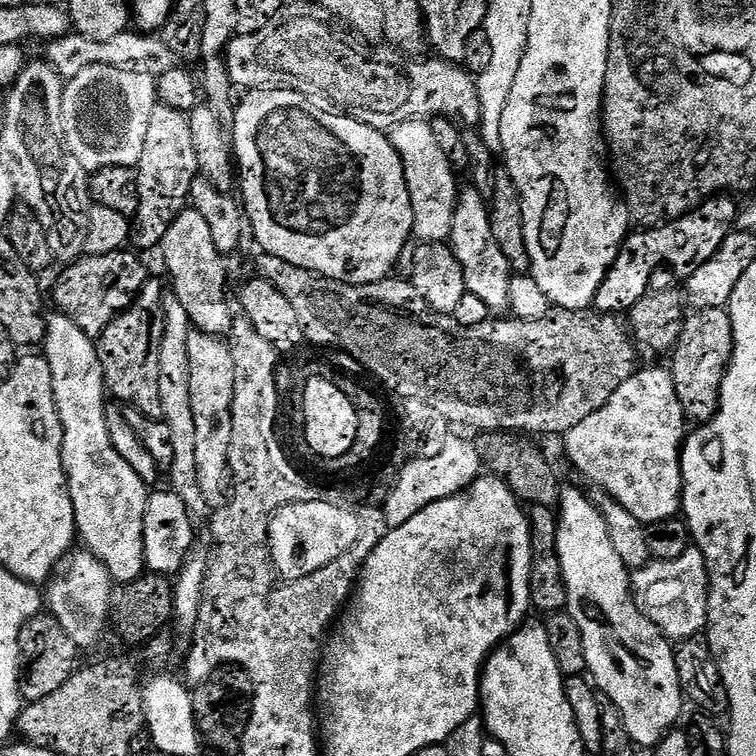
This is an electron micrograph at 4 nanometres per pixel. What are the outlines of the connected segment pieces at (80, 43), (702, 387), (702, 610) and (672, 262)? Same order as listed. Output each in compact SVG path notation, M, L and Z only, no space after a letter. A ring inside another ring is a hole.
M73 30L66 36L47 41L46 48L47 63L52 65L54 71L65 82L78 78L78 74L83 74L90 66L114 66L114 70L130 70L134 74L159 77L178 64L178 59L159 35L145 34L140 30L123 32L106 42L94 42Z
M701 308L692 315L685 319L680 340L671 353L670 371L685 417L689 421L707 422L716 415L720 403L720 387L724 375L728 373L728 364L732 361L732 351L736 345L735 332L732 320L723 308Z
M690 546L686 550L686 554L682 554L682 558L674 558L673 560L653 559L644 568L633 571L632 591L642 614L646 614L646 618L650 618L650 622L657 624L669 641L689 640L690 637L701 635L707 629L710 611L710 585L708 583L706 558L701 554L699 548Z
M721 194L704 201L688 215L680 216L668 224L662 224L659 228L636 230L625 236L616 261L610 266L598 290L595 311L601 314L631 313L633 306L653 287L652 275L663 264L669 264L670 267L684 272L683 274L688 274L693 268L702 266L702 262L710 262L710 258L718 254L722 242L736 225L740 206L732 198L731 195Z

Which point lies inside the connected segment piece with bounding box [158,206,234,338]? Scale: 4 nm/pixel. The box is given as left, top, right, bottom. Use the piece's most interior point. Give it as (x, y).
(199, 280)

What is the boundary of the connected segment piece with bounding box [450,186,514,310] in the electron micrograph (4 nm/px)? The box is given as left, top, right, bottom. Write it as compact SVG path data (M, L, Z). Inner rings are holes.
M476 187L459 193L454 210L450 247L464 271L468 292L477 295L489 310L508 308L508 291L513 278L513 271L508 265L506 255L498 248L494 240L494 230L491 229L490 204Z

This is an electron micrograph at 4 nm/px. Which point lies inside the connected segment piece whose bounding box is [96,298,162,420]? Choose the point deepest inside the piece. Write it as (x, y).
(134, 382)

